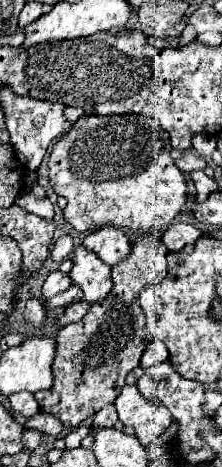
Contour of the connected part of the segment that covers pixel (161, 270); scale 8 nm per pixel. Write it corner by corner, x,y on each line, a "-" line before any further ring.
138,238
130,256
112,266
112,292
102,302
92,304
80,322
68,324
58,332
56,358
52,364
54,384
48,390
36,392
34,398
38,400
40,410
56,416
66,430
74,430
100,408
114,404
124,388
126,374
138,366
142,350
150,344
150,336
144,330
146,318
138,304
138,294
144,286
164,280
166,254
168,250
160,238

